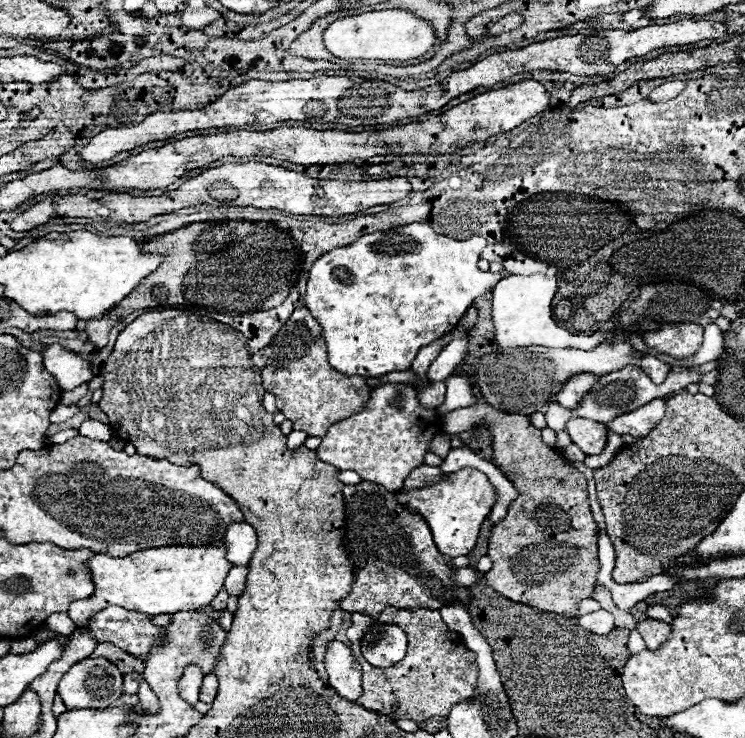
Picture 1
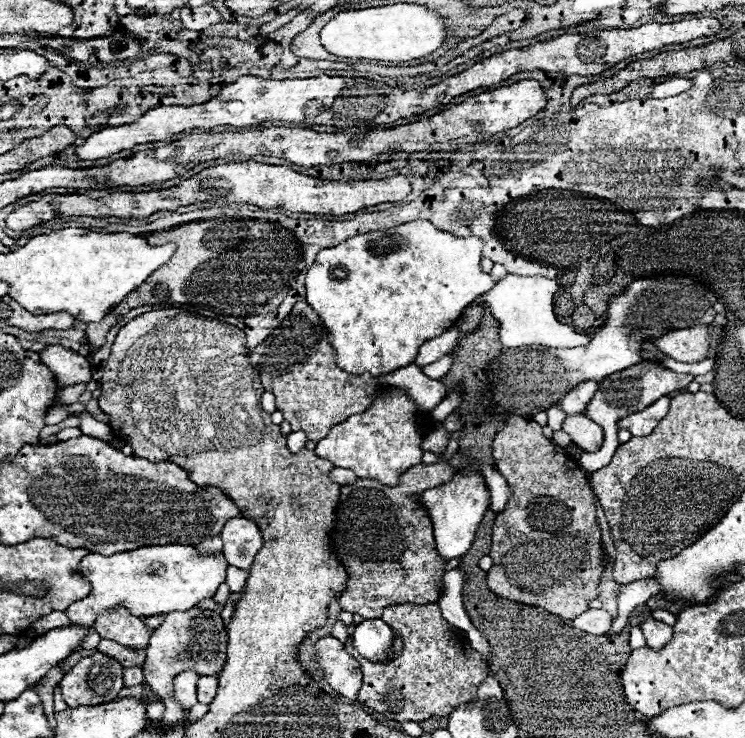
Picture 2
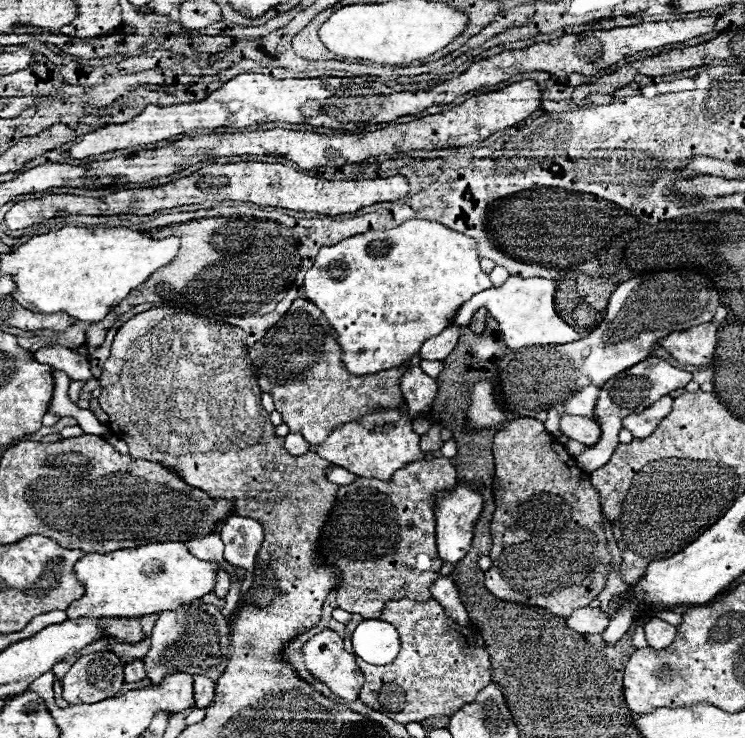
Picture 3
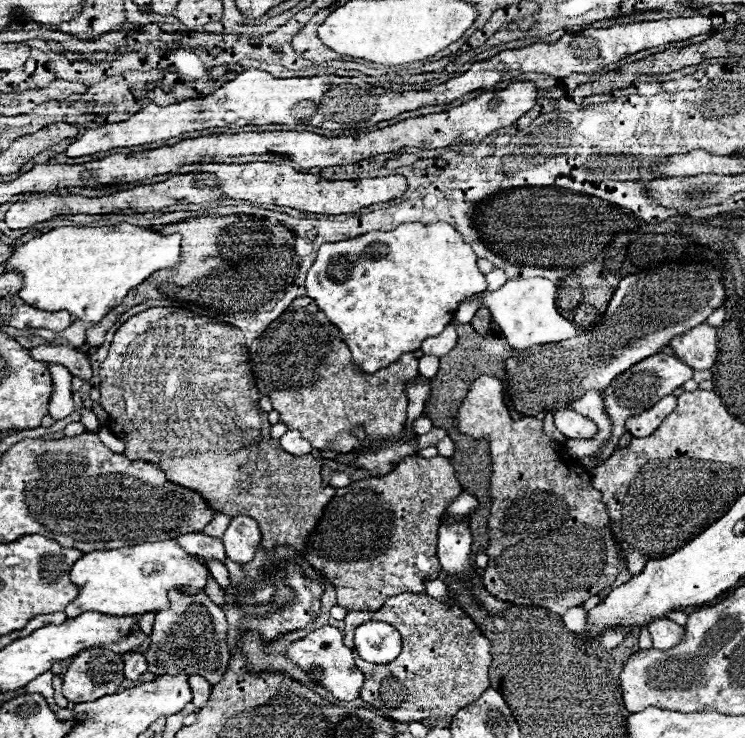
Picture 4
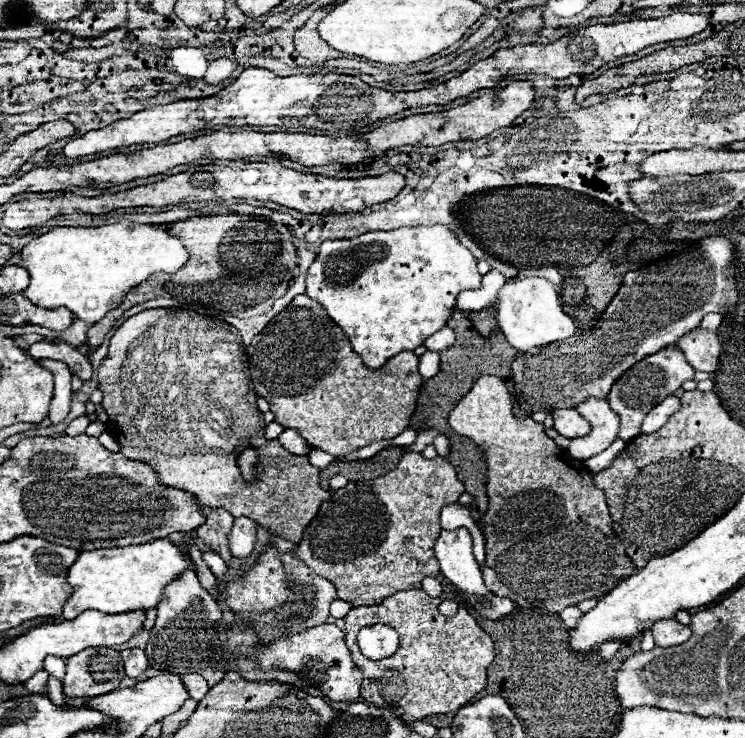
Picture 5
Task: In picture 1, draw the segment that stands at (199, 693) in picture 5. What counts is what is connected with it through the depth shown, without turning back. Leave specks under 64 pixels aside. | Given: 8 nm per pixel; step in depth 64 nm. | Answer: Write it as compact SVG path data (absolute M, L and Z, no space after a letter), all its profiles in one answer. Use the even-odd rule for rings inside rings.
M214 674L204 676L202 686L200 686L200 700L206 702L206 704L214 702L214 698L216 698L216 688L218 688L218 678L216 678Z

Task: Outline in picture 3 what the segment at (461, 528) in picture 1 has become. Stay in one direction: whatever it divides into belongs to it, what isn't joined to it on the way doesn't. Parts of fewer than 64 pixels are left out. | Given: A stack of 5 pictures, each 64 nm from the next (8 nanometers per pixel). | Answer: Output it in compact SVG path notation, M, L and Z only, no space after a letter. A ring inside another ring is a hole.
M456 484L456 488L448 494L438 494L438 510L436 510L436 540L438 540L438 556L444 564L458 564L470 550L472 544L472 528L482 512L482 496L466 486Z

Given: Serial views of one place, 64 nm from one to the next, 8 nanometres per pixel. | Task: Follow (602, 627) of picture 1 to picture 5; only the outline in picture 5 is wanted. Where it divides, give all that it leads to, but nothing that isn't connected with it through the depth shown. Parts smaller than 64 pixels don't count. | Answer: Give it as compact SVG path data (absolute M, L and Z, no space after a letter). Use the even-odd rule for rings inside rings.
M568 606L568 608L564 608L562 612L560 612L560 618L564 620L564 624L568 626L568 628L574 628L576 626L576 622L578 622L578 616L582 616L584 612L580 612L576 606Z

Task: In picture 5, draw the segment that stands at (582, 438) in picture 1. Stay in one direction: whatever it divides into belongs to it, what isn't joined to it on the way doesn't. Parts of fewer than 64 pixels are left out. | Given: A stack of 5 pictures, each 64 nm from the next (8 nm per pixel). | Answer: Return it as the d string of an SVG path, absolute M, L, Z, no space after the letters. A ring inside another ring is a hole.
M574 408L554 410L552 416L554 416L554 428L558 430L558 434L566 438L580 438L590 432L590 424Z

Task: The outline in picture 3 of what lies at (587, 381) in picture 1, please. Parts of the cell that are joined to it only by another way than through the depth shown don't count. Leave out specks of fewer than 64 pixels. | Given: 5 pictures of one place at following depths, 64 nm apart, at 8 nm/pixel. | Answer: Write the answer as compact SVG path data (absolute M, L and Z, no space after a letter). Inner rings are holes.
M586 386L576 396L566 400L566 412L568 414L580 414L580 416L586 416L586 418L594 418L598 394L600 394L598 386Z

